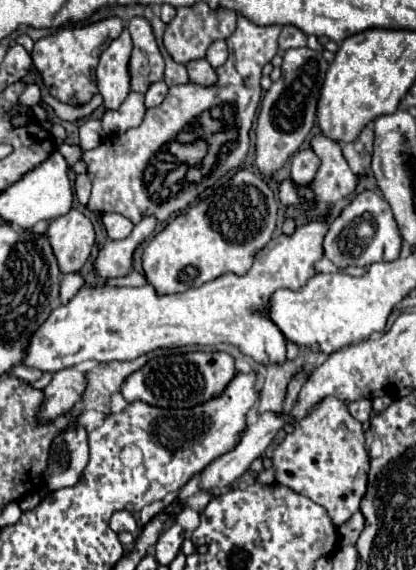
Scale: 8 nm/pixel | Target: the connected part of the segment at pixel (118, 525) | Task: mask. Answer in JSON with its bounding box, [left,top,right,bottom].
[109,511,137,533]

